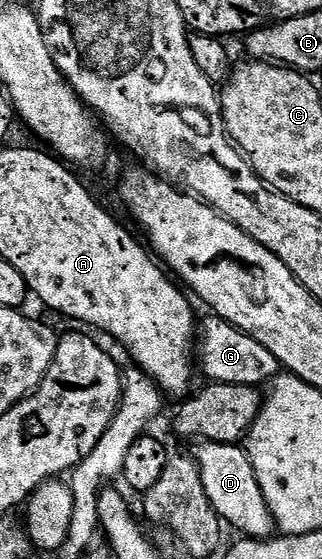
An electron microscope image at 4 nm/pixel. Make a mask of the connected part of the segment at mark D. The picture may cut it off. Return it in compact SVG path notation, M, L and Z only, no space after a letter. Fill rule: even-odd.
M204 443L194 451L196 464L202 473L202 485L206 489L206 497L210 497L210 505L219 513L221 520L228 523L241 536L250 539L267 539L277 530L276 518L268 508L266 497L258 485L258 477L254 473L252 463L248 460L247 450L235 443Z

